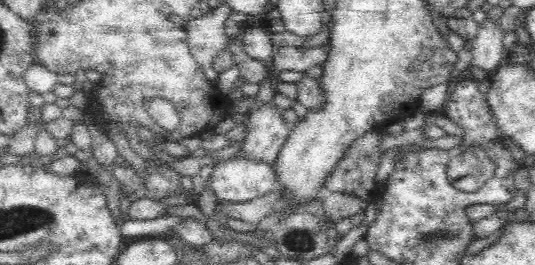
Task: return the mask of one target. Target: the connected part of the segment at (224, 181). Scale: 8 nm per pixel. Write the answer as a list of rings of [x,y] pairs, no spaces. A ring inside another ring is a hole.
[[[234,156],[215,166],[207,184],[217,199],[244,203],[280,189],[273,164]]]

